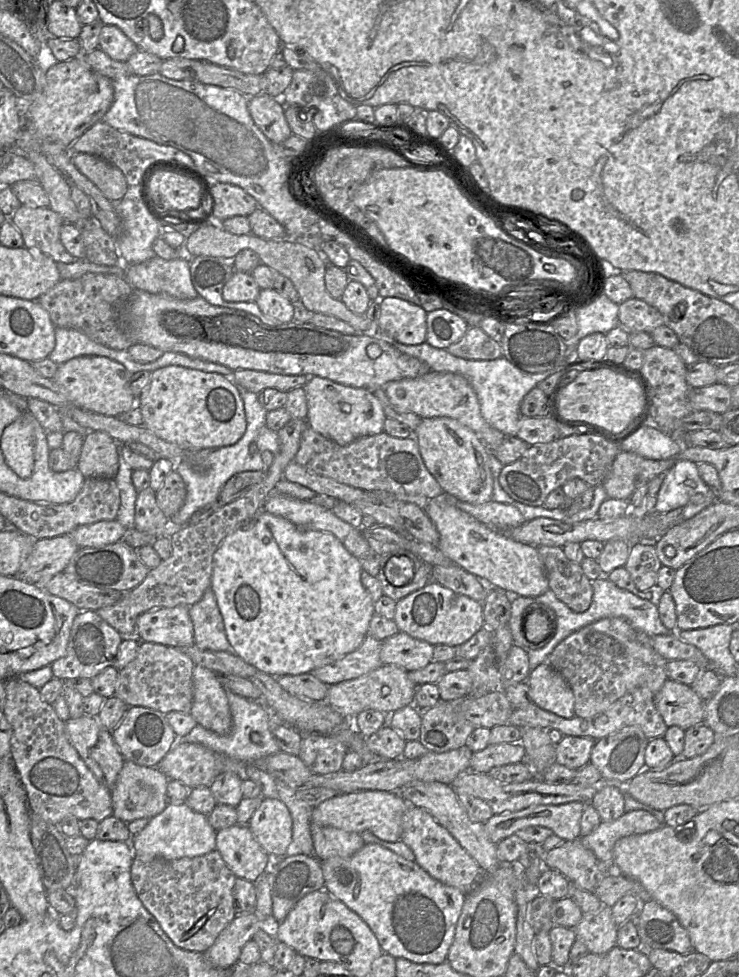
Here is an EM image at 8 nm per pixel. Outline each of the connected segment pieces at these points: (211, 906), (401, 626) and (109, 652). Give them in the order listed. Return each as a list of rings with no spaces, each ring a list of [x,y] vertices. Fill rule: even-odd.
[[[217,850],[205,855],[177,860],[162,858],[141,860],[134,855],[130,873],[139,900],[154,916],[164,933],[179,948],[204,953],[236,916],[232,894],[236,876]]]
[[[430,581],[396,602],[393,619],[399,631],[429,644],[460,646],[484,626],[482,604]]]
[[[96,611],[79,612],[71,627],[66,655],[50,665],[54,677],[63,681],[75,678],[92,679],[107,667],[113,666],[122,641],[123,636]]]

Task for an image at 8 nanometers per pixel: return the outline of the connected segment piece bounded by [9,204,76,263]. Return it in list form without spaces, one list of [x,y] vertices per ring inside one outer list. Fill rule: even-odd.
[[[22,205],[9,218],[21,233],[26,248],[38,248],[55,262],[73,263],[76,259],[60,240],[63,218],[50,207]]]

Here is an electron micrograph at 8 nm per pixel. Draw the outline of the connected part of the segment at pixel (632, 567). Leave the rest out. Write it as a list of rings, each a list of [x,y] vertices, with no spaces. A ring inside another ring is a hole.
[[[654,542],[631,544],[629,557],[624,567],[638,590],[648,591],[657,584],[657,574],[662,566]]]

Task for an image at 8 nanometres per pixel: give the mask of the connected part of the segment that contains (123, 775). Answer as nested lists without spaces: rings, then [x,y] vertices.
[[[124,761],[118,774],[114,788],[110,791],[113,806],[113,816],[126,824],[140,818],[149,818],[161,813],[169,801],[167,785],[169,778],[157,767],[145,767],[131,761]]]

